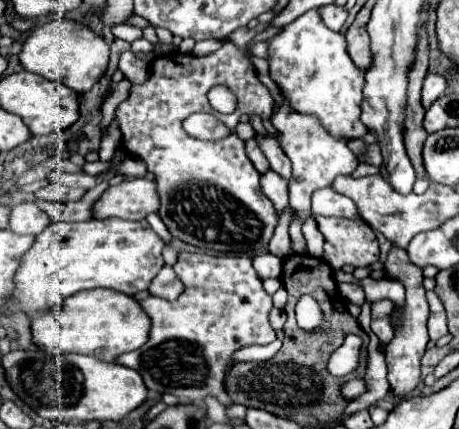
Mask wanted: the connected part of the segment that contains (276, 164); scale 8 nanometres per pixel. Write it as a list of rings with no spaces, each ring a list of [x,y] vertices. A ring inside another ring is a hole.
[[[264,137],[264,139],[258,139],[258,145],[264,151],[266,159],[270,161],[270,169],[276,171],[280,177],[290,179],[290,173],[292,173],[290,159],[284,155],[284,151],[278,145],[278,141],[272,139],[272,137]]]

